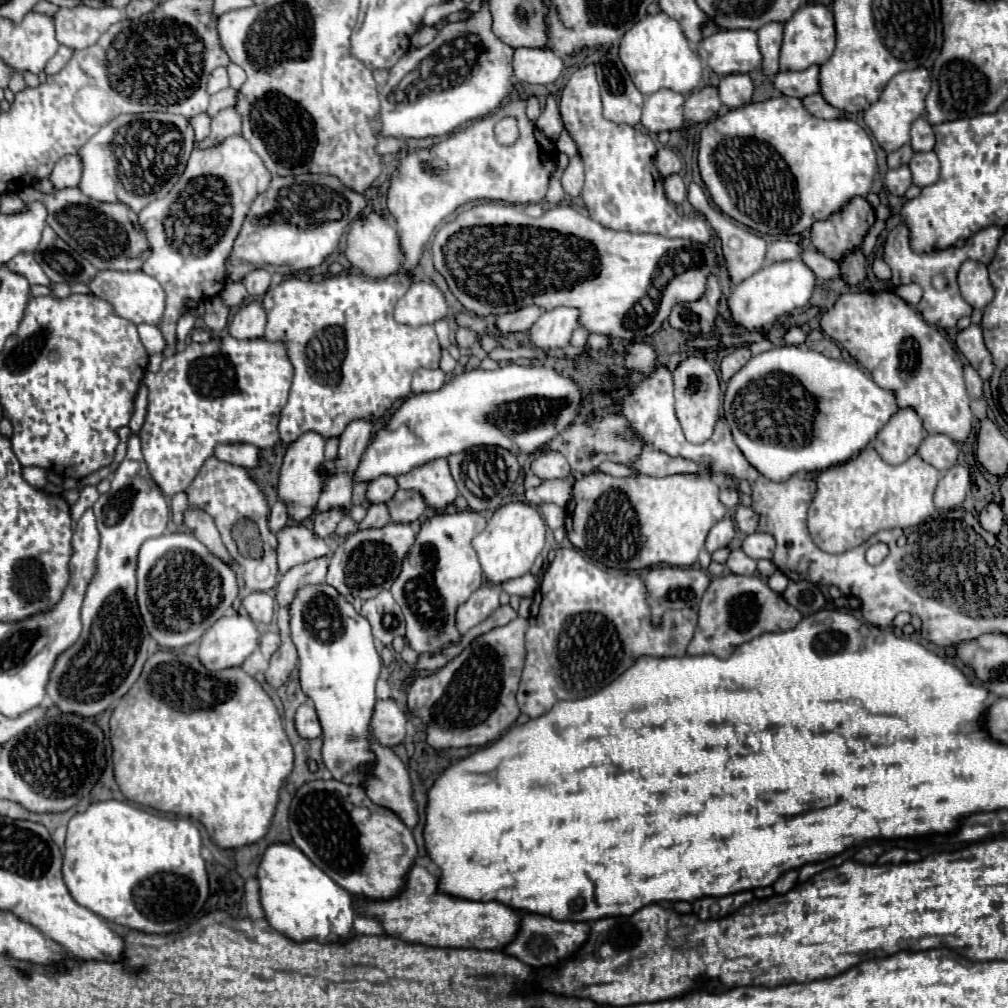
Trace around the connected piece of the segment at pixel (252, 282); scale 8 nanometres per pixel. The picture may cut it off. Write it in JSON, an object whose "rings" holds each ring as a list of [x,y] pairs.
{"rings":[[[254,270],[244,278],[244,286],[252,298],[262,296],[270,286],[270,274],[266,270]]]}

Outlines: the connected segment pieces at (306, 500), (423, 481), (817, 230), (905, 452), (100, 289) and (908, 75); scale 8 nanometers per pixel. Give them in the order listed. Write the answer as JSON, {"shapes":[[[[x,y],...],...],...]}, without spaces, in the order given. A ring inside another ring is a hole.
{"shapes":[[[[310,432],[300,436],[296,442],[292,442],[286,450],[284,464],[280,468],[280,480],[278,480],[278,500],[286,504],[288,516],[300,524],[308,520],[314,512],[314,506],[326,486],[326,460],[324,460],[324,438]]],[[[438,458],[430,464],[418,466],[406,476],[398,476],[396,482],[402,490],[420,492],[426,504],[436,512],[444,512],[458,498],[458,488],[454,484],[454,478],[450,476],[446,458]]],[[[854,198],[838,214],[832,214],[828,220],[814,222],[810,238],[812,246],[828,260],[842,262],[862,246],[874,220],[874,208],[864,198]]],[[[912,408],[898,410],[872,442],[874,450],[888,464],[902,464],[916,454],[924,438],[922,420]]],[[[100,270],[94,280],[88,284],[90,292],[112,304],[114,314],[122,316],[134,324],[158,324],[164,312],[164,290],[162,286],[144,272],[118,272],[118,270]]],[[[914,68],[908,72],[900,72],[886,84],[878,102],[874,102],[864,112],[864,124],[870,128],[876,142],[886,152],[894,152],[910,140],[910,124],[924,112],[924,100],[926,100],[928,90],[930,90],[930,76],[926,68]]]]}

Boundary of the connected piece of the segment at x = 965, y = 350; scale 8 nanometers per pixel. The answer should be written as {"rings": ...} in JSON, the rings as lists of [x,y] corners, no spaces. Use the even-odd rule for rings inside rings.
{"rings":[[[970,324],[966,330],[962,330],[956,338],[956,346],[958,350],[964,354],[964,358],[968,360],[968,364],[980,374],[980,378],[986,382],[992,376],[994,364],[992,364],[992,356],[984,346],[982,340],[982,330],[978,324]]]}

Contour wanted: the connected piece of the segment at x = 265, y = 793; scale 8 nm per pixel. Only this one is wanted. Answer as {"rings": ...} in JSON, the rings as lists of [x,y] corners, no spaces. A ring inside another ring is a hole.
{"rings":[[[158,650],[156,654],[152,654],[146,660],[142,676],[136,680],[134,688],[130,688],[130,692],[126,696],[122,696],[120,704],[112,712],[110,738],[112,738],[112,748],[114,748],[114,752],[112,752],[114,776],[116,776],[116,782],[122,790],[122,794],[128,800],[132,800],[140,806],[154,808],[154,810],[164,812],[164,814],[178,814],[178,816],[200,820],[206,826],[210,840],[224,850],[256,844],[258,840],[262,840],[266,836],[266,832],[270,832],[270,824],[272,824],[272,818],[276,812],[276,804],[280,802],[280,790],[282,790],[286,778],[290,776],[290,772],[294,770],[292,744],[284,732],[284,724],[282,724],[282,718],[278,714],[278,708],[274,706],[272,698],[264,692],[264,688],[250,674],[246,674],[240,666],[210,672],[198,662],[196,656],[188,656],[182,650]]]}

